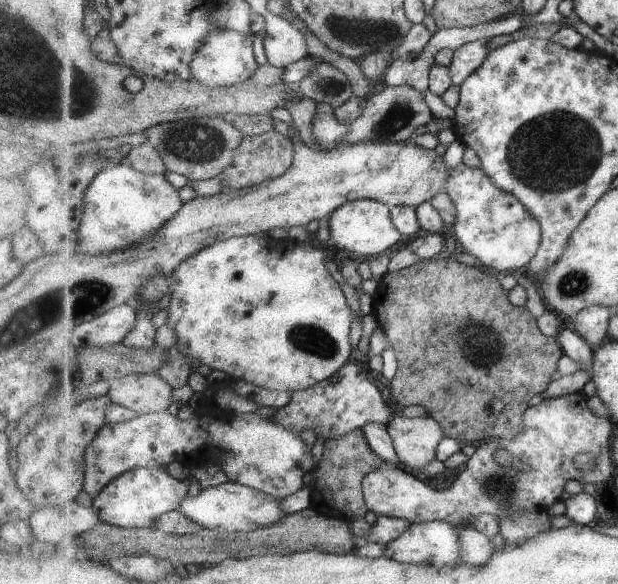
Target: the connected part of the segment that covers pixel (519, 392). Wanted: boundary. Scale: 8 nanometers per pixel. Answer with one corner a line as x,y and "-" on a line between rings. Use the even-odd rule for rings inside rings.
440,259
440,260
420,260
413,266
397,270
396,272
388,272
379,281
379,286
375,296
376,311
375,316
379,321
379,325
385,329
387,335
392,341
392,345
395,349
397,359
399,361
399,368
397,374
392,380
392,393
396,397
398,403
405,407
409,405
423,405
427,408
429,415
439,420
439,423
443,424
446,429
448,437
456,438
463,444
472,443
480,444
482,442
492,440
493,438
503,438
506,440
514,440
520,436
526,429
526,419
524,415
526,411
531,407
531,399
539,393
543,393
551,381
553,381
553,375
557,373
559,369
559,361
561,357
566,355
566,351
560,342
560,339
552,338
551,336
545,335
545,332
540,326
539,318
535,317
526,306
516,306
511,297
511,292
502,283
502,275
491,271
490,269
483,269
483,267
468,266
465,263
461,263
453,259
-
469,347
473,349
487,349
487,351
499,351
499,357
497,357
497,363
491,361
489,357
489,365
485,363
485,369
479,367
479,357
469,357
-
457,412
463,412
465,415
465,421
461,421
461,435
459,435
459,417

